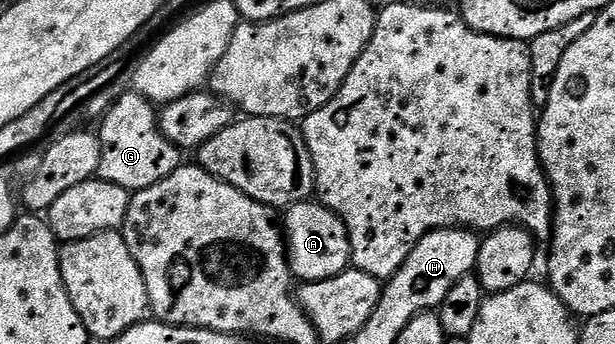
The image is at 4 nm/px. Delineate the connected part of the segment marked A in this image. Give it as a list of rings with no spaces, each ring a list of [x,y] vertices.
[[[309,200],[287,207],[285,214],[288,215],[283,215],[282,229],[293,279],[301,283],[330,280],[352,266],[348,229],[333,210],[327,210],[319,201]]]

